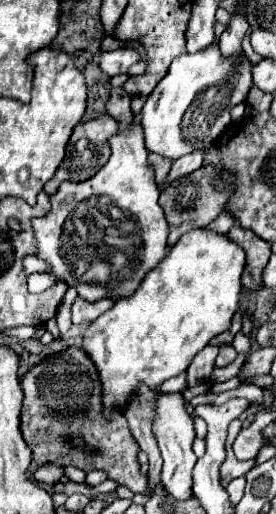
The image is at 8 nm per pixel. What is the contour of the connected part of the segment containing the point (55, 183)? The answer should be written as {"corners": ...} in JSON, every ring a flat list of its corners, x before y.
{"corners":[[103,114,99,118,93,118,93,120,87,120,87,122,79,122,69,138,69,144,67,144,67,152,65,152,65,158,63,162,59,164,55,176,45,184,45,192,51,196,57,192,59,184,69,180,69,182,83,182,83,180,89,180,91,176,95,176,99,172,99,168,103,168,109,160,109,138,119,130,119,124]]}

